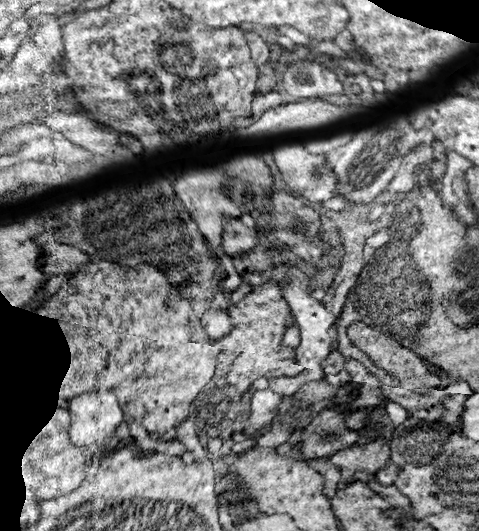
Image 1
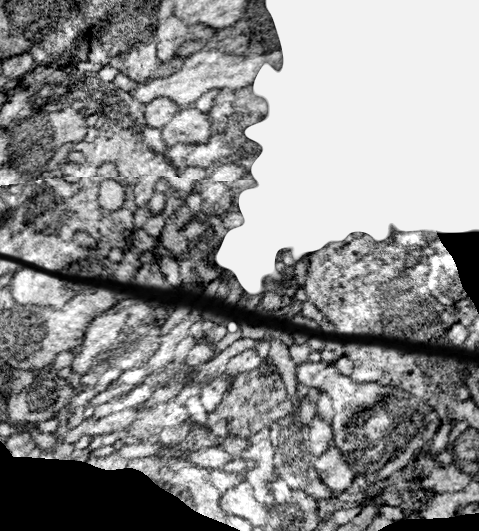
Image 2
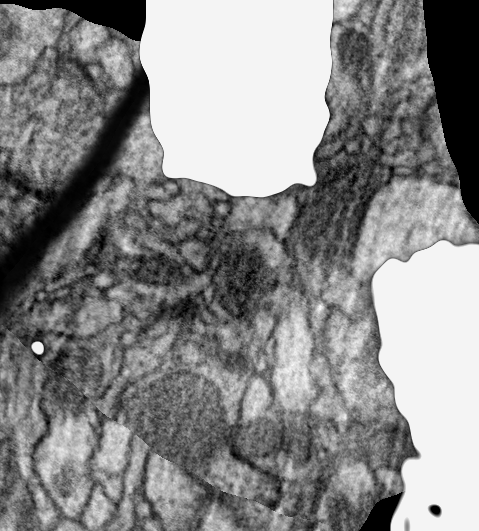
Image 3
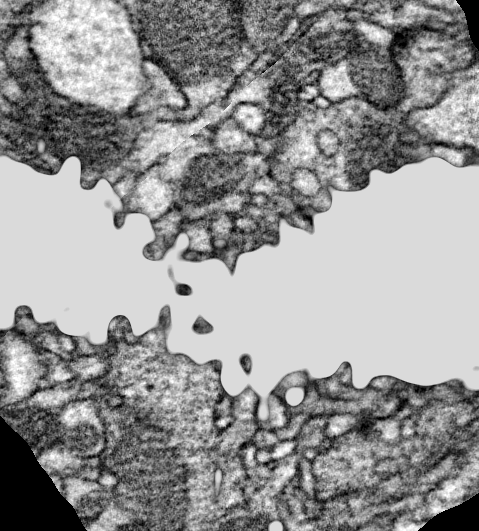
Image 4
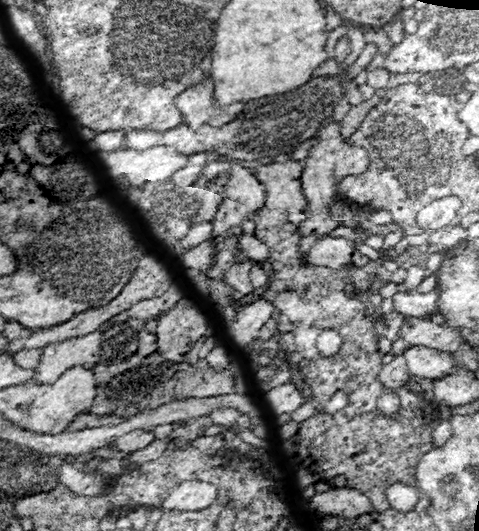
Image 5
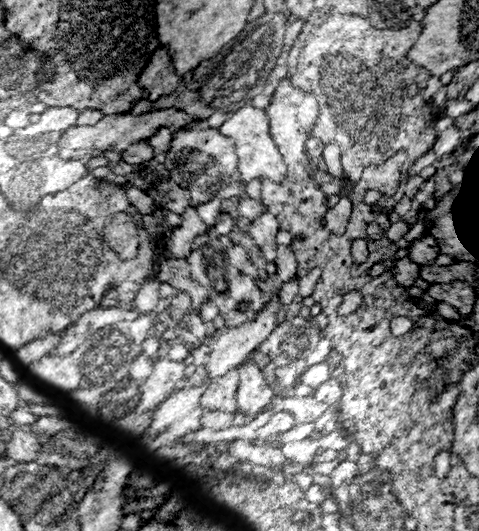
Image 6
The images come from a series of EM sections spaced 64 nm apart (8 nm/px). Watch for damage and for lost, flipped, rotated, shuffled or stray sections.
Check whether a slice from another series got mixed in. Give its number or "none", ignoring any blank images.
1

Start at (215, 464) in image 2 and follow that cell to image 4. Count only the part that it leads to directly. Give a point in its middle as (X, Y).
(424, 483)

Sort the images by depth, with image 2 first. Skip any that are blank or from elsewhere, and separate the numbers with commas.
2, 4, 6, 3, 5

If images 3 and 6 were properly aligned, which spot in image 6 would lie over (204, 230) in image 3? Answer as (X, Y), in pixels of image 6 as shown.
(238, 206)

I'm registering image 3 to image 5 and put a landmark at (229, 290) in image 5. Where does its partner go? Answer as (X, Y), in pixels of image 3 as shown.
(152, 221)

